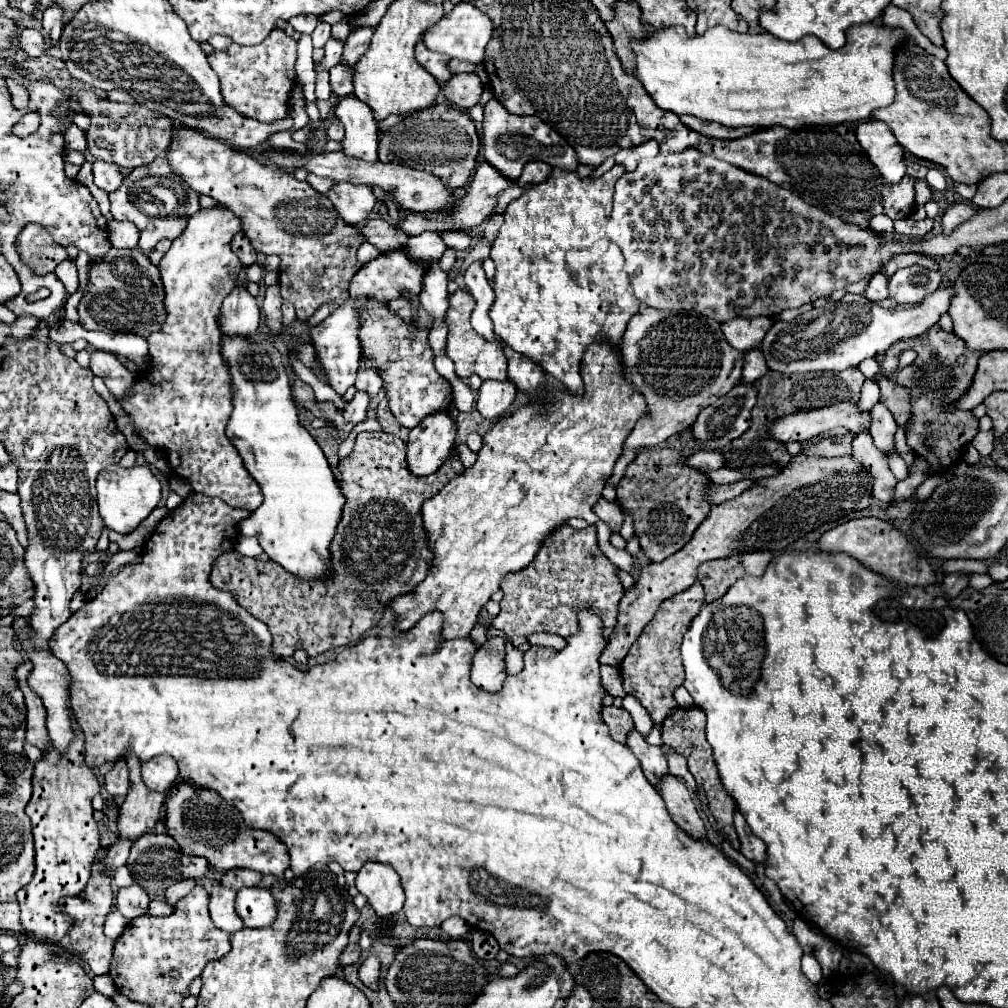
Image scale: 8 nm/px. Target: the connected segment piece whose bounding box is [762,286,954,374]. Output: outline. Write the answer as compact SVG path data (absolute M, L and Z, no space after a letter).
M946 286L946 288L938 288L934 294L926 296L924 302L894 306L892 310L874 306L866 296L856 296L856 294L846 294L838 302L828 300L824 306L816 306L808 312L802 312L792 322L780 320L780 322L772 324L772 328L768 330L768 334L762 340L762 354L764 354L766 366L770 370L782 372L782 374L804 374L804 372L822 372L822 370L842 372L846 368L858 366L864 358L872 358L872 356L886 352L894 342L900 342L906 338L916 338L916 336L924 334L926 330L930 330L930 326L934 326L940 320L940 316L948 312L952 296L954 296L952 286Z

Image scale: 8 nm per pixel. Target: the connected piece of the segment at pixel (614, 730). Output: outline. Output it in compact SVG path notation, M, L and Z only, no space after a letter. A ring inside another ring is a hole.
M606 706L602 710L602 720L606 722L606 726L610 728L610 734L616 742L626 744L626 734L634 728L632 726L632 718L624 708L616 708L616 706Z

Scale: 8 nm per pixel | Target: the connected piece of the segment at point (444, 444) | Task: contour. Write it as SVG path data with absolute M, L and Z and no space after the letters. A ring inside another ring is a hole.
M448 412L432 414L424 418L414 430L410 430L410 440L406 444L408 470L418 476L434 474L450 456L456 436L456 422Z

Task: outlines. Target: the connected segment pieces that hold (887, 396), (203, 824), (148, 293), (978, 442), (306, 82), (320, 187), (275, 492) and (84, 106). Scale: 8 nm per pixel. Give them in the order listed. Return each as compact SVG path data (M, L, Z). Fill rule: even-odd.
M886 376L878 378L876 384L880 386L880 402L892 412L896 424L902 426L902 428L906 428L908 420L912 418L910 392L904 386L898 386L894 380L890 380Z
M178 780L174 788L168 790L164 806L166 832L178 842L180 850L190 856L206 858L214 870L226 872L232 868L250 868L260 874L272 874L280 878L288 868L290 860L286 846L266 830L258 832L254 828L248 828L242 814L228 802L222 802L214 790Z
M110 248L102 262L94 262L88 272L88 290L78 304L80 326L84 330L100 330L108 334L138 334L148 338L156 332L166 310L162 304L162 282L158 268L148 260L142 250Z
M978 432L976 436L974 436L974 440L972 440L972 444L974 444L974 448L980 452L980 456L990 456L992 454L992 434L990 432Z
M302 34L298 40L298 58L296 58L296 76L298 76L298 84L302 84L304 90L304 98L308 102L316 102L316 94L314 94L314 80L316 80L316 72L314 72L314 60L312 60L312 40L310 36Z
M308 174L308 184L310 184L316 192L320 192L320 194L326 194L326 192L330 190L330 186L334 186L332 178L318 178L318 176L314 176L314 174Z
M222 338L222 356L230 368L234 386L234 410L226 424L226 436L236 446L246 470L264 492L262 506L252 512L250 518L242 520L238 530L244 536L256 536L268 558L278 562L290 574L298 578L324 578L330 568L328 546L336 534L338 518L342 516L346 500L334 480L322 448L298 420L298 410L292 400L292 382L282 354L270 340L254 342L250 338Z
M92 90L78 92L80 110L90 116L90 126L84 132L88 140L88 150L94 160L114 162L120 170L134 170L138 166L148 166L158 156L162 156L172 140L176 122L166 118L158 110L150 110L144 104L118 104L110 102L104 94Z

